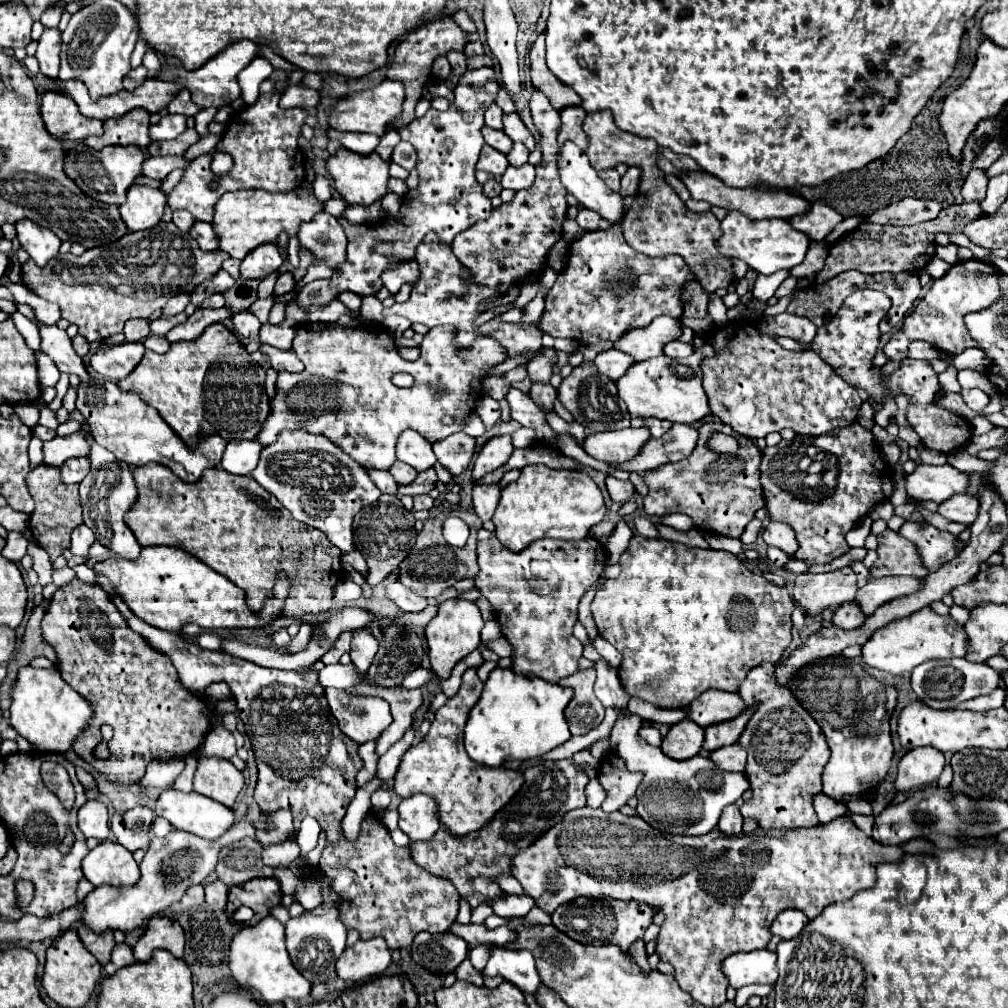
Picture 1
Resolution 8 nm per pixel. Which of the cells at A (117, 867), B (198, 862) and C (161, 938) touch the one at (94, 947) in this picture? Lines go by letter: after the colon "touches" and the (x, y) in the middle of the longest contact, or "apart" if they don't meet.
A: apart
B: touches (94, 930)
C: apart

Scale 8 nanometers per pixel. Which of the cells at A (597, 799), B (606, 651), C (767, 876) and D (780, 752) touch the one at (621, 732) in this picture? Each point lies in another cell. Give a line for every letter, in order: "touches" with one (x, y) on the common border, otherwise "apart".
A: apart
B: touches (608, 662)
C: touches (670, 832)
D: touches (748, 779)

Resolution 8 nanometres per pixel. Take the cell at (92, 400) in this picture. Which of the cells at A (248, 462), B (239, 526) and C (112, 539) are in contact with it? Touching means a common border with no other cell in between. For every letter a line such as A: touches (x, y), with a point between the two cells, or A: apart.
A: touches (223, 453)
B: touches (175, 473)
C: touches (106, 448)

